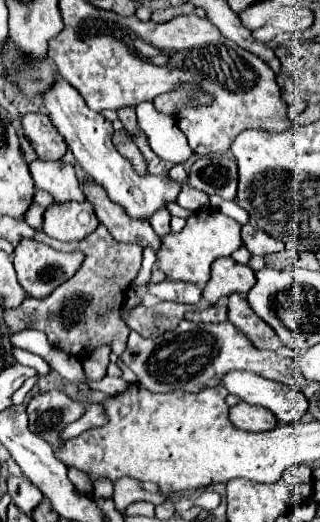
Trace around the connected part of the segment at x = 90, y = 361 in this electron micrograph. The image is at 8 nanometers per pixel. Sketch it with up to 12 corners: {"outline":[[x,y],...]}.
{"outline":[[97,348],[83,360],[89,380],[101,380],[109,364],[111,350]]}

